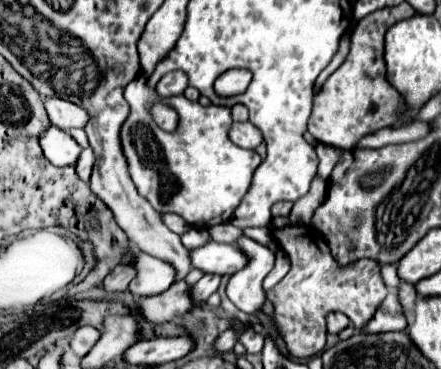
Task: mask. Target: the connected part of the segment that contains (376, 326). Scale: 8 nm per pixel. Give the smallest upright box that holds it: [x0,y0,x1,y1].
[362,292,406,334]

